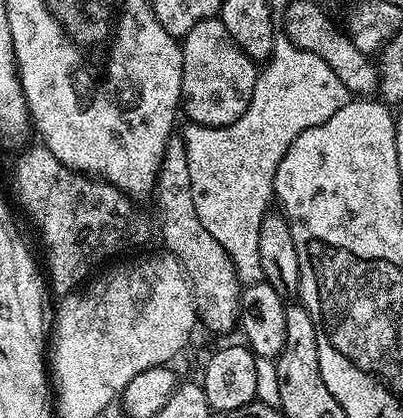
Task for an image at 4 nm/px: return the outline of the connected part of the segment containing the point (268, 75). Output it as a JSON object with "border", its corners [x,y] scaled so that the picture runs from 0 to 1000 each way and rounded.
{"border":[[[707,84],[685,86],[672,134],[650,158],[645,179],[633,191],[628,227],[608,275],[588,285],[576,299],[551,299],[531,309],[516,299],[467,297],[464,311],[449,321],[449,335],[464,349],[469,380],[469,438],[479,447],[479,495],[489,495],[489,524],[558,591],[583,646],[593,653],[593,670],[603,677],[653,670],[648,648],[648,610],[643,608],[643,565],[648,533],[677,490],[682,467],[682,411],[727,333],[747,323],[767,304],[787,304],[826,275],[826,266],[846,266],[861,239],[851,232],[859,218],[854,199],[777,122],[757,122],[737,112]]]}

